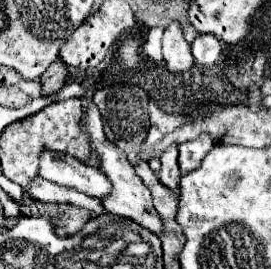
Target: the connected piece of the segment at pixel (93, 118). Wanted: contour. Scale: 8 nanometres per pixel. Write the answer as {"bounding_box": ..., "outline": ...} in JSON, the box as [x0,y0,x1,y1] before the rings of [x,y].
{"bounding_box":[86,101,162,233],"outline":[[[88,101],[88,107],[86,107],[86,131],[90,135],[90,145],[94,147],[94,151],[98,153],[98,159],[100,159],[100,171],[108,177],[108,181],[112,183],[112,191],[110,195],[106,195],[102,199],[104,203],[104,209],[112,215],[120,215],[120,217],[128,217],[128,219],[134,219],[136,223],[148,227],[152,233],[160,233],[162,231],[162,221],[160,221],[160,215],[156,213],[154,205],[152,205],[152,197],[150,197],[150,191],[148,187],[142,183],[142,179],[136,175],[136,171],[132,169],[132,163],[128,161],[128,157],[124,155],[124,151],[120,151],[116,145],[112,145],[104,131],[102,131],[102,117],[100,117],[100,111],[96,109],[96,103],[94,101]]]}

